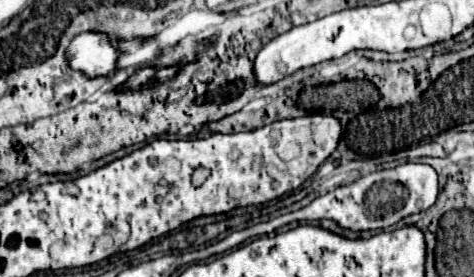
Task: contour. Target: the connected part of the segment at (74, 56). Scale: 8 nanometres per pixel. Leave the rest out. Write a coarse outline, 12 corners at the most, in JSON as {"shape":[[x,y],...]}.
{"shape":[[81,33],[67,57],[89,77],[109,75],[119,49],[101,33]]}

